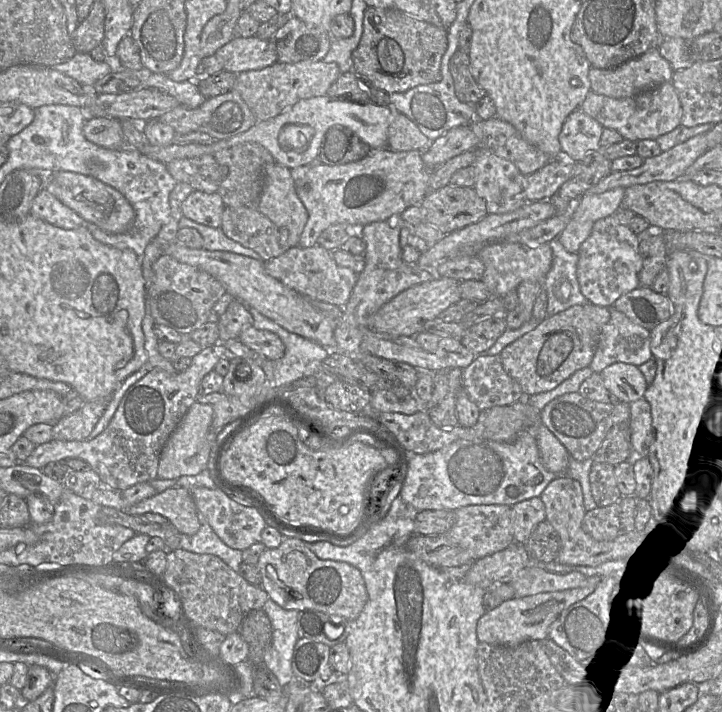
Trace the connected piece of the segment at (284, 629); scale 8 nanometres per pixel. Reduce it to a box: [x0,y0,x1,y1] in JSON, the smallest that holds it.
[262,598,297,687]

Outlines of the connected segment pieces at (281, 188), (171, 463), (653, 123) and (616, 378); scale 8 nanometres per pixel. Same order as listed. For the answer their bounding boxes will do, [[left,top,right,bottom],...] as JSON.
[[258,162,309,247],[157,401,217,480],[579,81,683,141],[601,363,648,403]]

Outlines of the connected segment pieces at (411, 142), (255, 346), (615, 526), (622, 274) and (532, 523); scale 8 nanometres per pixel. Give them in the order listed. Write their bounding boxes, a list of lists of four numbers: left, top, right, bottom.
[[388,112,432,152],[238,327,285,361],[582,504,626,541],[577,214,642,308],[512,497,546,544]]

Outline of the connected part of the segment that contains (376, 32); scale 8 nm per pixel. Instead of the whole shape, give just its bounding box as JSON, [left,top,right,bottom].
[352,6,448,94]

